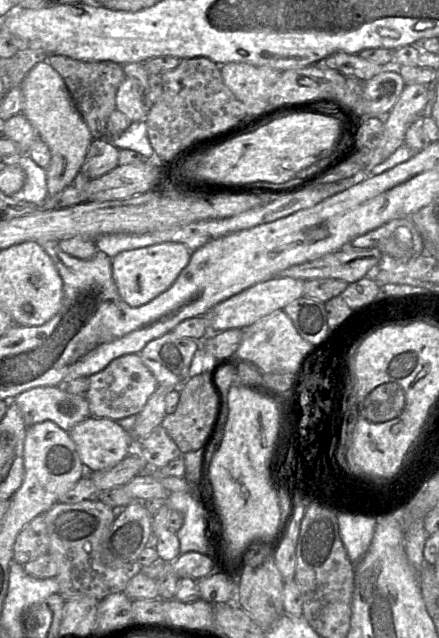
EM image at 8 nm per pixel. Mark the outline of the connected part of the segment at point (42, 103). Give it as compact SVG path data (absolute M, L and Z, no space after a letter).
M46 60L34 65L19 86L23 95L22 113L51 152L51 161L46 168L46 185L48 196L54 196L70 185L80 172L93 137L63 78Z

